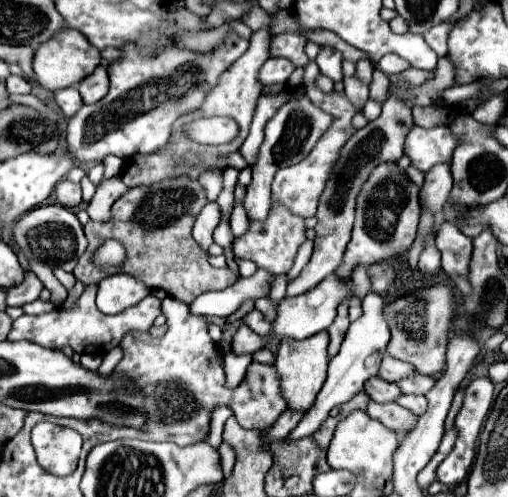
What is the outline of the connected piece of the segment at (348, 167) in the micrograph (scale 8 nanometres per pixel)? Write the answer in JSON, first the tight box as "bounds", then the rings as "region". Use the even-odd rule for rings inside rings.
{"bounds":[285,97,413,297],"region":[[[389,97],[383,103],[383,113],[371,121],[367,127],[359,129],[347,145],[341,149],[341,157],[329,177],[329,183],[319,199],[317,207],[317,225],[315,225],[315,249],[311,255],[311,261],[303,267],[299,277],[289,281],[287,285],[287,295],[285,297],[297,297],[309,289],[313,289],[317,283],[321,283],[325,277],[333,275],[345,255],[347,243],[351,239],[351,229],[353,229],[353,219],[355,219],[355,197],[361,185],[365,183],[367,175],[371,169],[381,163],[381,161],[397,161],[403,155],[405,147],[405,137],[413,129],[413,119],[411,119],[411,107],[397,101],[395,97]]]}

